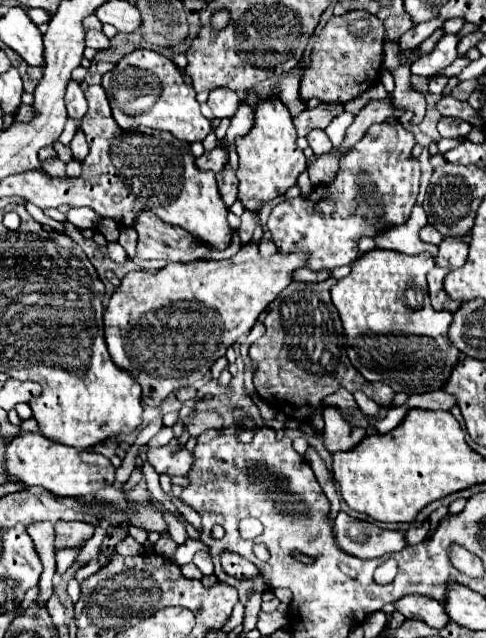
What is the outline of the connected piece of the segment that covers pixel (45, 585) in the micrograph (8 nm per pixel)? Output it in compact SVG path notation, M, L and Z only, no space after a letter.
M37 523L37 525L29 525L27 533L33 539L35 549L39 553L39 559L43 563L43 575L41 575L41 581L39 581L41 593L39 593L37 601L41 605L45 605L47 599L53 595L53 583L51 581L55 577L55 547L53 547L55 529L49 523Z

